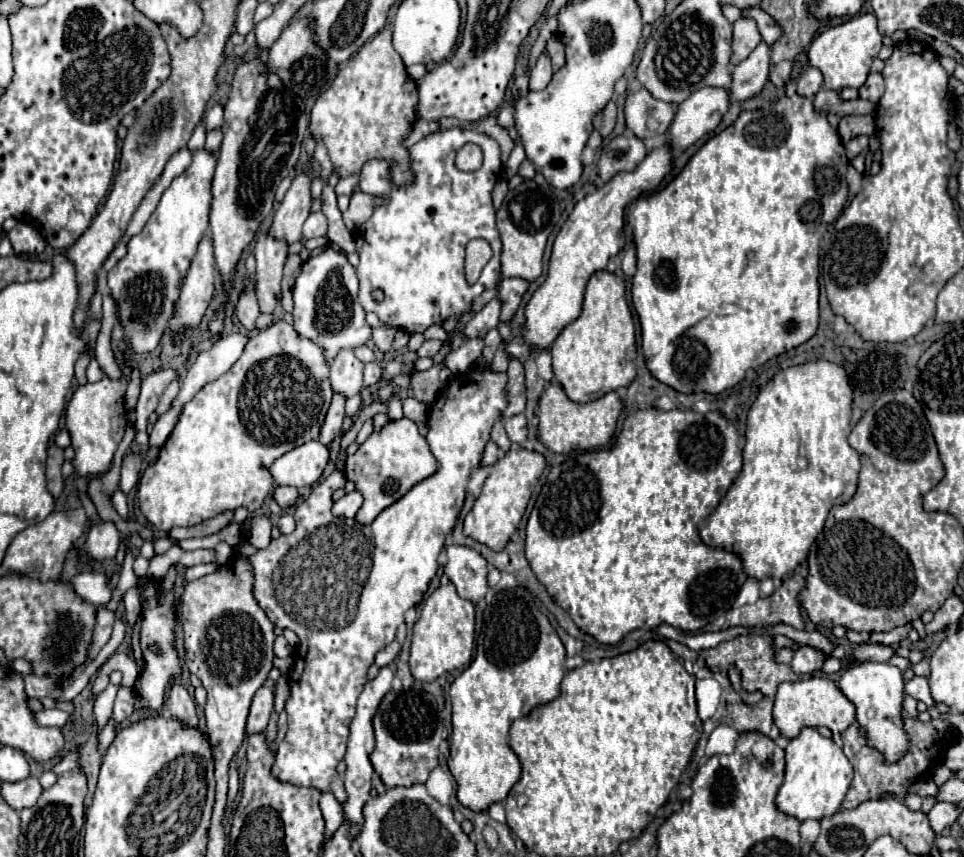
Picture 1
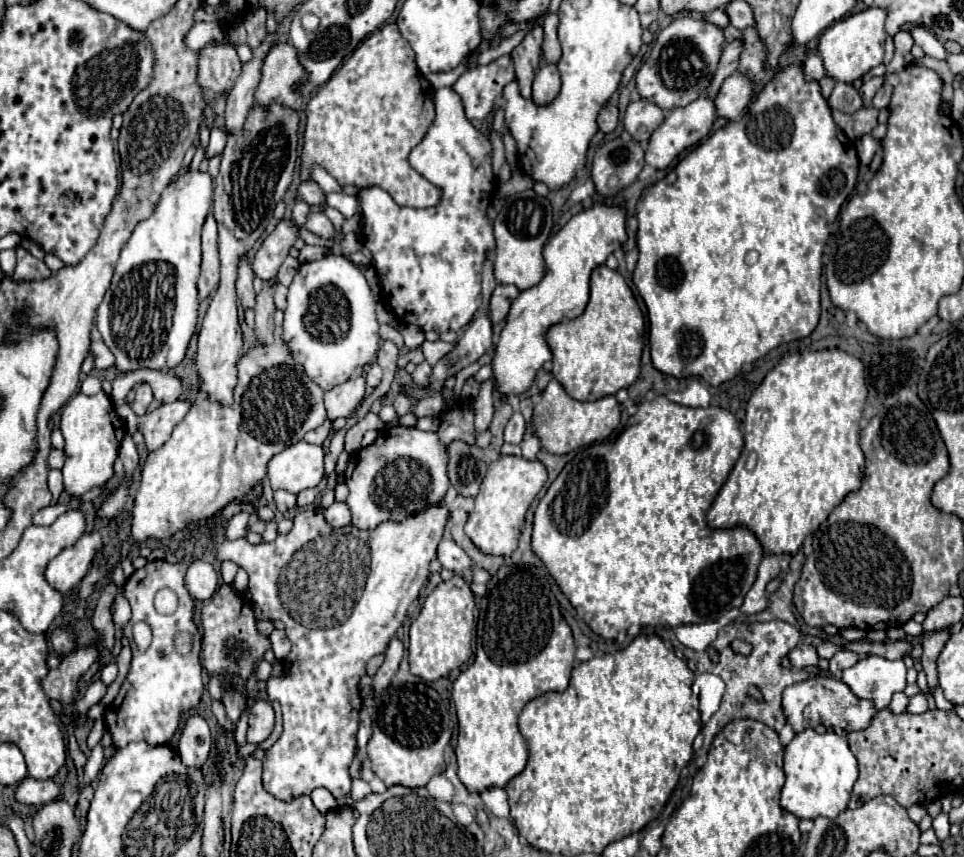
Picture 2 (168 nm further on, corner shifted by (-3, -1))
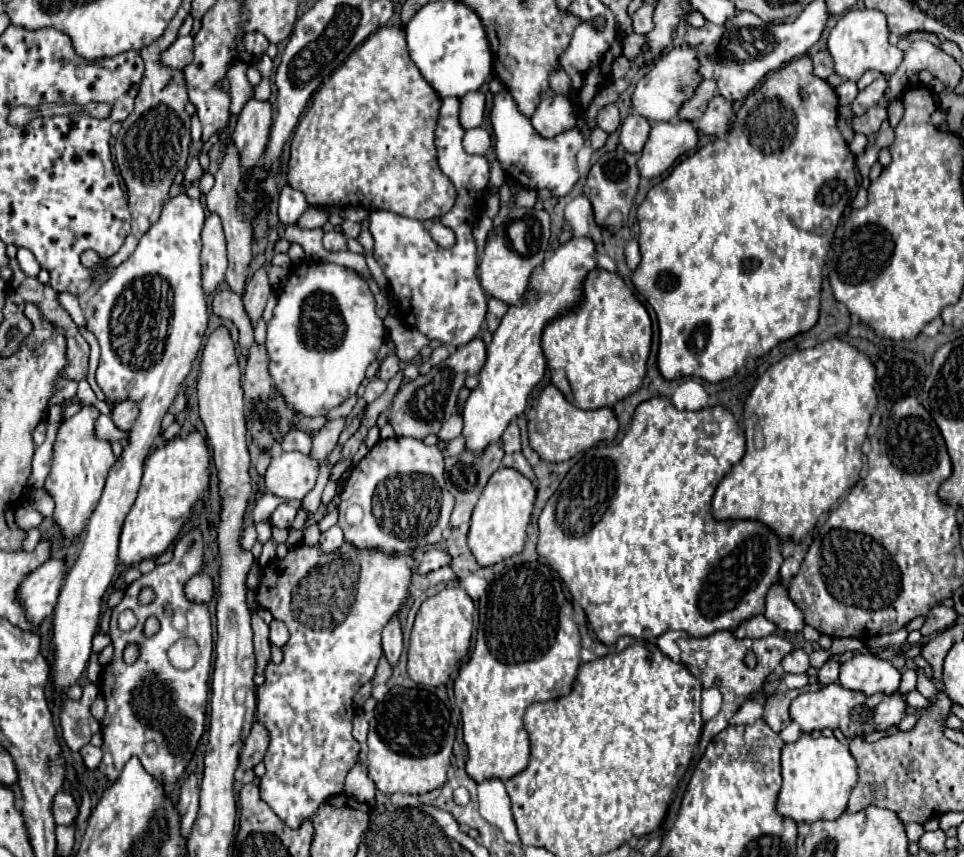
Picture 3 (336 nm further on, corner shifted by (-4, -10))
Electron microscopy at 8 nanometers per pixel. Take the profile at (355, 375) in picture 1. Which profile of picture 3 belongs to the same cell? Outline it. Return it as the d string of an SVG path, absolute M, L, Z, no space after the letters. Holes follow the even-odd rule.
M335 418L335 420L329 420L319 432L317 436L313 438L313 450L311 450L311 458L315 460L325 460L329 456L329 452L337 446L337 440L339 440L339 434L343 432L345 428L345 418Z

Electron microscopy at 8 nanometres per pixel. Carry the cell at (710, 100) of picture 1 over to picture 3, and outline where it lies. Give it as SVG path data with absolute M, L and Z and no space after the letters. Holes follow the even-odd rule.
M689 120L655 122L649 140L637 162L641 176L657 178L667 172L683 154L697 148L699 130Z

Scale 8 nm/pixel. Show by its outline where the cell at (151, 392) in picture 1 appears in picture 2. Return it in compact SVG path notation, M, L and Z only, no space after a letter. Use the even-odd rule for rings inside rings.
M146 383L138 385L138 387L136 387L136 397L134 397L134 405L132 405L134 413L136 413L136 415L144 415L152 399L154 399L154 397L152 397L152 389L150 389L150 385L146 385Z

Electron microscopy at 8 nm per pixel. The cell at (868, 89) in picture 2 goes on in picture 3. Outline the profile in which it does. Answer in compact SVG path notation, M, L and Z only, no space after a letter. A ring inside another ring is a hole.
M881 76L881 78L877 78L871 86L867 86L865 90L861 90L859 96L855 98L855 102L851 104L853 114L855 114L855 116L861 116L861 114L865 114L871 106L879 104L879 100L881 100L883 94L885 94L885 88L887 88L887 82L885 82L885 78Z

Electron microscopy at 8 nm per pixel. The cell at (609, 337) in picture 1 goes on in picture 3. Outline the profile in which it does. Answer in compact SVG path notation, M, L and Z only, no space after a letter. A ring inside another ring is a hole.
M595 268L585 278L583 304L549 322L543 330L543 352L553 384L577 408L597 410L633 394L645 376L651 348L651 318L621 276Z

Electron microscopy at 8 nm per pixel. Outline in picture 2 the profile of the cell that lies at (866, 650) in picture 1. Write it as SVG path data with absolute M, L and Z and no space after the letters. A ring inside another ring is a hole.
M840 651L830 659L830 673L832 675L840 675L840 671L844 671L846 667L852 667L856 661L860 661L862 655L854 653L854 651Z

